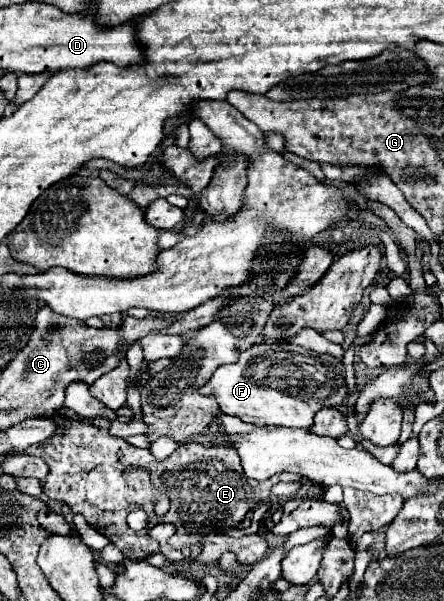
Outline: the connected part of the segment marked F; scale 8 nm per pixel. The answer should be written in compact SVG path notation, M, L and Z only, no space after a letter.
M261 343L247 349L247 359L241 359L233 365L219 367L213 377L199 389L201 395L213 395L219 403L219 409L225 415L235 415L245 423L265 427L265 425L277 425L277 427L303 427L309 429L313 425L313 417L323 407L341 407L343 405L343 393L349 395L345 385L345 367L341 361L337 361L331 355L319 355L311 353L293 343L277 345L277 343Z

